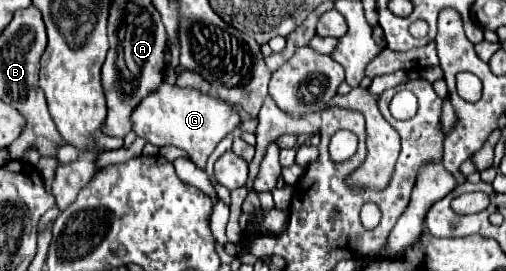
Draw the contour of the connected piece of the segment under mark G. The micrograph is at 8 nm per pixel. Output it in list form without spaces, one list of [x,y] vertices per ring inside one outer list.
[[[162,84],[156,92],[148,94],[138,108],[132,112],[132,130],[136,136],[146,138],[150,144],[162,146],[176,146],[188,152],[190,160],[204,170],[208,156],[214,152],[218,142],[226,138],[236,126],[240,124],[240,114],[234,106],[220,96],[210,96],[194,88],[178,88],[170,84]]]

